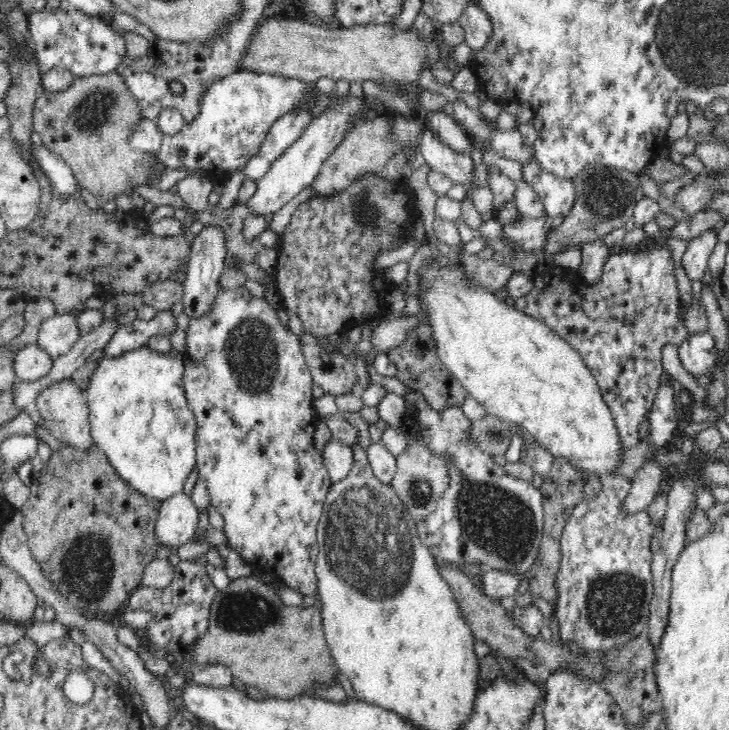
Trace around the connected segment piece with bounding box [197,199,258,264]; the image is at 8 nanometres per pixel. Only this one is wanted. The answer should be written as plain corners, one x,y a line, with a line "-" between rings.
237,199
227,209
216,206
199,212
197,218
204,226
222,227
227,240
227,255
236,256
242,263
258,262
258,250
250,243
246,243
243,232
243,222
248,218
249,208

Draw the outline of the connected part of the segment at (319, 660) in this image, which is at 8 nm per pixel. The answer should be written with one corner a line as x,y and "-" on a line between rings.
256,576
231,580
228,587
219,590
214,596
208,616
208,630
202,638
192,642
194,650
190,650
190,660
194,660
194,664
198,662
200,666
208,662
222,662
230,669
233,677
244,685
264,690
270,698
294,698
304,694
308,688
313,688
315,682
337,684
339,668
328,650
322,620
320,609
284,606
280,595
276,595
272,587

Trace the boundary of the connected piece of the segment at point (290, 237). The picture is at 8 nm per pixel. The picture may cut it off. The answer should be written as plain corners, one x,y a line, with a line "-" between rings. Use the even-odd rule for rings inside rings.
367,176
356,180
356,182
348,185
342,192
329,195
329,196
314,196
310,200
301,203
293,212
289,224
286,226
280,235
281,244
278,252
277,264
275,267
276,279
278,285
277,291
282,297
283,307
288,308
302,321
303,330
309,332
314,336
330,336
330,334
344,333
351,326
361,324
368,317
378,317
380,314
385,313
385,302
382,300
378,302
378,294
376,294
376,282
384,280
385,270
378,270
374,266
376,257
381,255
381,252
398,249
405,241
406,232
413,227
414,221
421,218
421,213
415,209
413,220
410,220
410,214
406,212
406,194
396,194
394,188
398,182
388,181
384,177

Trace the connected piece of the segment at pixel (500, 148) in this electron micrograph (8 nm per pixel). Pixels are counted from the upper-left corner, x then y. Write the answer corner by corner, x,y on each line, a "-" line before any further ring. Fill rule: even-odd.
494,129
490,134
490,149
498,156
528,164
535,160
534,147
524,144
518,129

